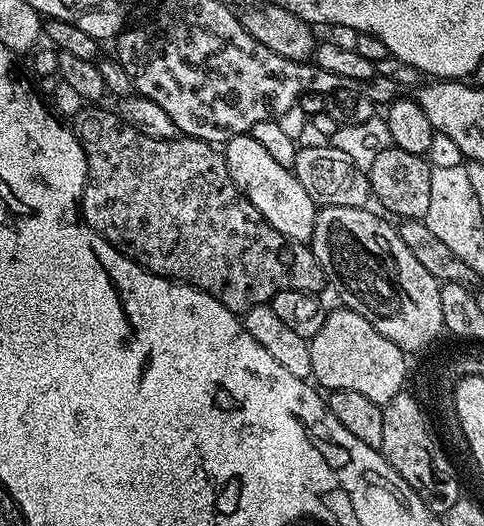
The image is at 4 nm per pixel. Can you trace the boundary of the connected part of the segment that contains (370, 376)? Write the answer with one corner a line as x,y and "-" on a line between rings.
345,307
337,308
327,312
324,327
309,338
313,380
326,391
360,391
360,395
372,399
372,403
380,406
388,404
392,395
403,392
405,385
402,384
405,381
407,384
407,354
392,343
392,339
384,339
384,335
380,335
380,331
376,331
364,315

